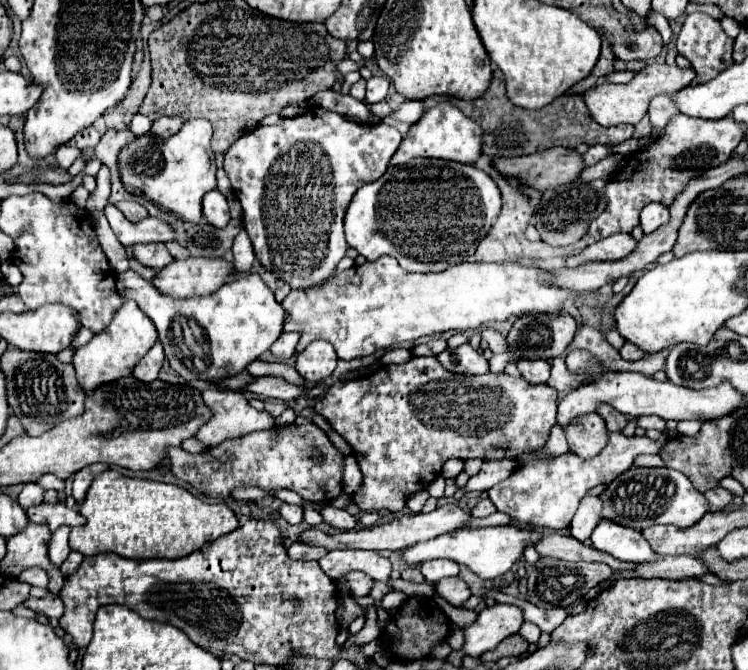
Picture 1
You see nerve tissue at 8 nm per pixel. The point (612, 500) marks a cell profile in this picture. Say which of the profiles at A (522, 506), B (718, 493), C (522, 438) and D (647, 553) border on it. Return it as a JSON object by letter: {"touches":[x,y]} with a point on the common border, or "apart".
{"A":{"touches":[619,475]},"B":{"touches":[707,502]},"C":"apart","D":{"touches":[621,524]}}

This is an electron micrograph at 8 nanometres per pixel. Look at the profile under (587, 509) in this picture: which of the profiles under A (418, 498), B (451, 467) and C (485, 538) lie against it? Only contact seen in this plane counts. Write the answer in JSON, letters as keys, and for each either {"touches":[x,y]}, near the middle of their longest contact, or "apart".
{"A":"apart","B":"apart","C":"apart"}

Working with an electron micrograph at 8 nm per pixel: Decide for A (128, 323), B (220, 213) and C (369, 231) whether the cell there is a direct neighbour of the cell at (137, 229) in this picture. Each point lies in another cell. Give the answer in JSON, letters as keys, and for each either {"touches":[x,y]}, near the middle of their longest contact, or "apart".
{"A":"apart","B":"apart","C":"apart"}

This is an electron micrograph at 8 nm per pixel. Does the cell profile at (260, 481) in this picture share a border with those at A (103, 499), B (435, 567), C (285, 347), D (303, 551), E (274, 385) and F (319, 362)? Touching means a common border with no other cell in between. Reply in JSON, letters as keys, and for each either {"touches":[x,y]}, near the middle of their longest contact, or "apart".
{"A":{"touches":[212,500]},"B":"apart","C":"apart","D":"apart","E":"apart","F":"apart"}

